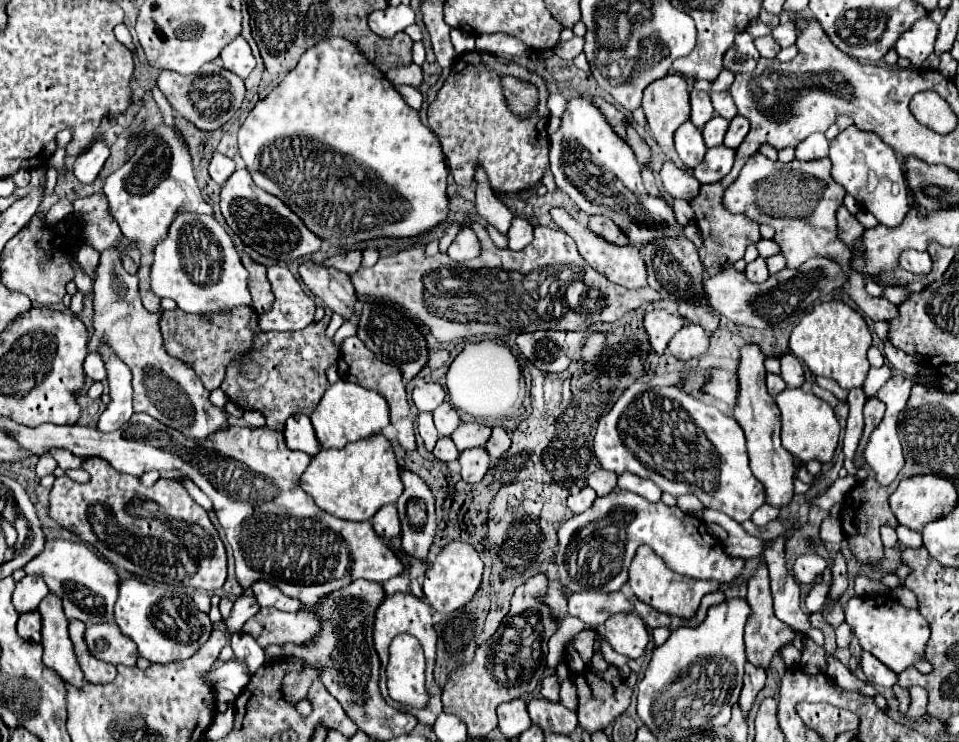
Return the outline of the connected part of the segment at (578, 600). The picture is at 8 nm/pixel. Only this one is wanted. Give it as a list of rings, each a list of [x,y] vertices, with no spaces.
[[[579,592],[569,596],[569,614],[581,618],[587,624],[601,626],[611,614],[631,614],[633,606],[623,592]]]

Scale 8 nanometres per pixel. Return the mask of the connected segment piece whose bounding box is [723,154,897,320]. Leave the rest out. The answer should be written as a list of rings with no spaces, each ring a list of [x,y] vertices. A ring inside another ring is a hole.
[[[763,154],[751,156],[743,166],[739,178],[729,186],[729,196],[723,196],[723,206],[729,212],[741,212],[751,216],[759,224],[769,224],[775,228],[775,240],[781,246],[781,254],[787,258],[789,268],[799,268],[803,262],[827,256],[839,262],[841,270],[847,276],[847,284],[841,288],[849,294],[849,298],[871,318],[871,320],[891,320],[897,316],[897,306],[867,294],[863,286],[863,276],[855,272],[851,264],[851,250],[837,236],[837,220],[835,212],[843,204],[845,190],[839,188],[831,180],[831,160],[813,160],[811,164],[803,164],[801,160],[793,160],[791,164],[771,162]]]

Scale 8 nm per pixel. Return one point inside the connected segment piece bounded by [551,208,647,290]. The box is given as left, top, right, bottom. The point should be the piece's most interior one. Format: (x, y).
(623, 265)

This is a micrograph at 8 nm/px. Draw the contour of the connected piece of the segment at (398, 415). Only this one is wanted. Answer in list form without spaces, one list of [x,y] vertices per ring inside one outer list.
[[[345,338],[345,342],[341,344],[341,354],[337,360],[337,372],[339,378],[349,380],[349,382],[359,382],[365,388],[377,390],[381,396],[385,396],[385,400],[389,402],[391,408],[391,424],[397,430],[397,440],[405,450],[413,450],[415,446],[415,434],[413,434],[413,422],[409,418],[409,402],[407,402],[407,392],[405,392],[405,384],[403,384],[403,376],[399,372],[397,366],[385,364],[379,358],[375,358],[375,354],[357,338]]]

